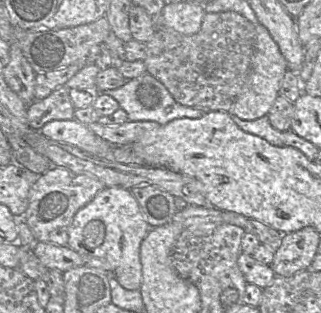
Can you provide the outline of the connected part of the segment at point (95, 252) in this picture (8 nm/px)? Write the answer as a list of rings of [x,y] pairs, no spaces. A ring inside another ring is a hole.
[[[105,187],[75,214],[67,246],[82,256],[108,262],[123,288],[140,290],[143,281],[140,246],[151,228],[130,189]]]

